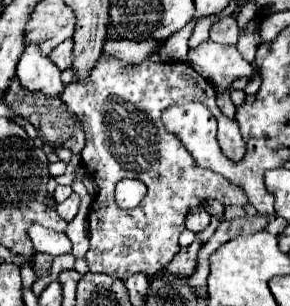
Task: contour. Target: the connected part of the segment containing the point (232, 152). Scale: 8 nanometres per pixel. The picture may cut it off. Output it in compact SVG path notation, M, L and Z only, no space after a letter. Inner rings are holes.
M102 55L86 79L70 81L64 87L60 99L82 123L86 135L86 147L82 151L84 169L100 187L88 213L90 249L86 263L92 273L106 273L124 281L136 271L154 275L180 251L178 235L184 231L188 209L202 205L208 197L224 205L248 203L242 189L218 173L200 169L176 137L162 133L160 113L164 107L182 101L200 101L212 109L218 121L222 153L232 161L240 161L246 155L246 143L238 131L238 123L222 115L216 105L214 85L204 81L188 63L148 59L138 67L122 67L118 59L106 59ZM124 177L140 179L148 187L146 197L134 209L120 209L114 201L114 185Z

